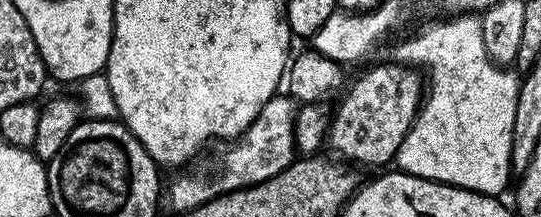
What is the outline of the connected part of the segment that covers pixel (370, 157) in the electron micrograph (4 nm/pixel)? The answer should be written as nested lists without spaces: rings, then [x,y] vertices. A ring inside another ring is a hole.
[[[400,62],[377,64],[370,72],[365,72],[349,88],[349,93],[341,100],[337,112],[332,113],[329,122],[328,147],[334,148],[342,161],[357,164],[385,164],[396,157],[403,138],[413,129],[413,123],[423,103],[423,76],[418,69]]]

